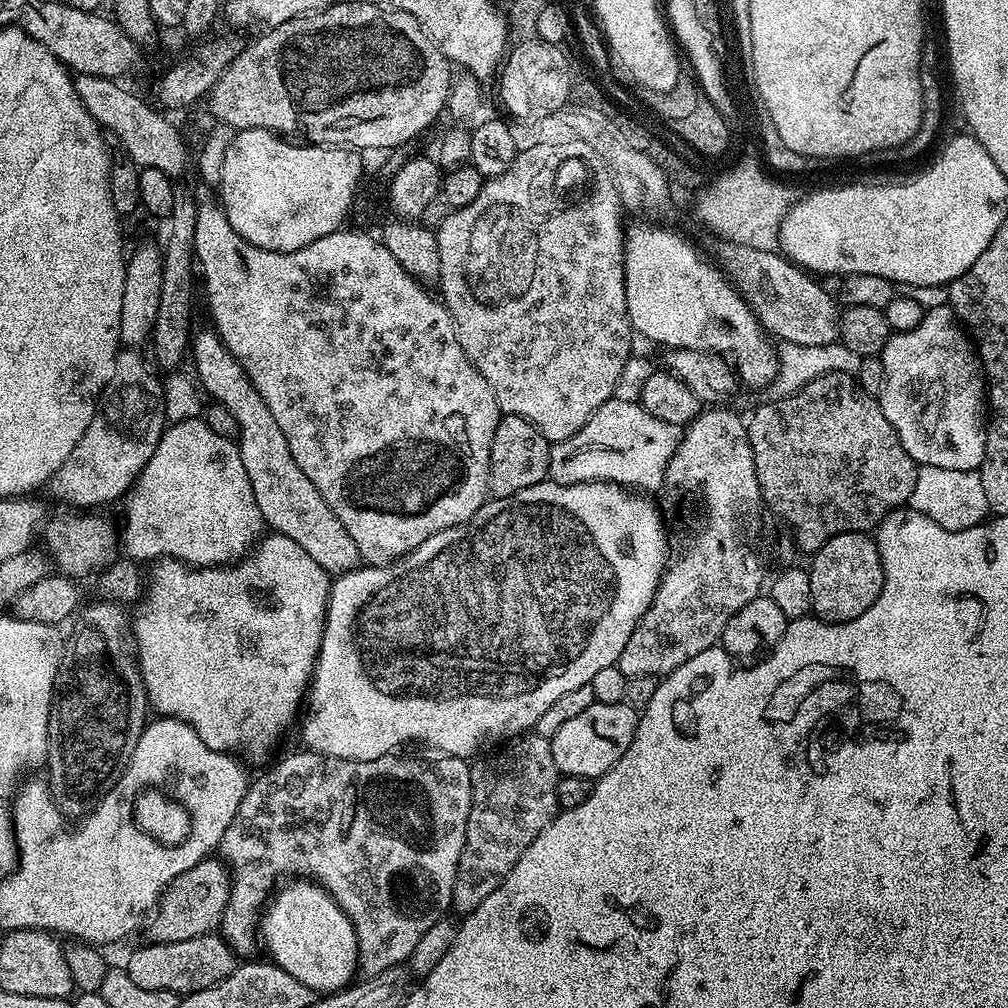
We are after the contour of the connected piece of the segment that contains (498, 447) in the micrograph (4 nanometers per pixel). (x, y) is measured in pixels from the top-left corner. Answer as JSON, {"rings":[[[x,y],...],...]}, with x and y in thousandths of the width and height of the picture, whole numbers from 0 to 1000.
{"rings":[[[497,412],[490,427],[490,438],[486,442],[484,459],[484,486],[491,495],[501,496],[531,480],[541,479],[545,475],[544,454],[546,438],[522,415]]]}

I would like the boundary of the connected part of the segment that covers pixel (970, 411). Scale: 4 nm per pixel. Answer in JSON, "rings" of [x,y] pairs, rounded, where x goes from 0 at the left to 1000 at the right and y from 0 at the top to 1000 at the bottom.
{"rings":[[[940,302],[920,307],[915,319],[911,319],[911,323],[907,323],[907,327],[885,329],[882,332],[875,350],[875,356],[877,366],[879,367],[879,383],[871,396],[875,407],[879,411],[879,419],[883,419],[883,423],[887,423],[887,427],[891,431],[895,442],[899,442],[899,450],[903,450],[903,454],[913,462],[935,462],[938,466],[969,467],[973,458],[976,457],[978,435],[980,434],[980,423],[978,420],[978,374],[969,346],[966,344],[959,328],[954,324],[952,317],[948,314],[948,309]]]}

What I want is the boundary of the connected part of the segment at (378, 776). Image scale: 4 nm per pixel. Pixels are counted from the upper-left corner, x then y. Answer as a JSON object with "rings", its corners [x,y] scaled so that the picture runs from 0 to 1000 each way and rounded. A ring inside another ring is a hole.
{"rings":[[[297,744],[291,750],[278,754],[267,766],[251,773],[246,779],[244,788],[236,800],[236,808],[232,808],[232,815],[224,823],[216,842],[217,848],[224,854],[224,860],[230,875],[230,885],[225,893],[224,903],[219,913],[218,927],[235,947],[248,945],[256,938],[255,921],[260,902],[267,892],[268,886],[275,880],[274,869],[282,871],[305,871],[329,888],[331,895],[343,908],[353,924],[353,942],[355,960],[362,969],[379,966],[379,962],[398,959],[411,946],[411,938],[415,938],[419,927],[431,919],[431,915],[441,912],[448,901],[448,880],[452,874],[454,851],[460,842],[462,831],[462,815],[466,812],[466,758],[463,753],[454,750],[440,750],[437,754],[408,754],[405,750],[386,748],[376,750],[373,754],[340,754],[330,750],[320,750],[317,746]]]}

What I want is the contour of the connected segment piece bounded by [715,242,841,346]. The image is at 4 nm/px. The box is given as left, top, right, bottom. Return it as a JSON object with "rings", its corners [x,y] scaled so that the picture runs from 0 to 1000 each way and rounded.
{"rings":[[[725,240],[715,243],[709,254],[713,265],[733,286],[738,299],[765,334],[792,343],[819,343],[832,338],[834,307],[829,306],[824,292],[813,283],[816,281],[813,277],[807,276],[773,249],[761,250]]]}

